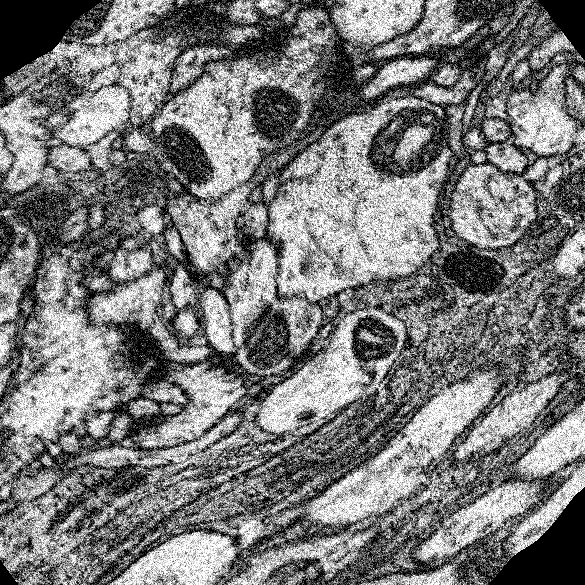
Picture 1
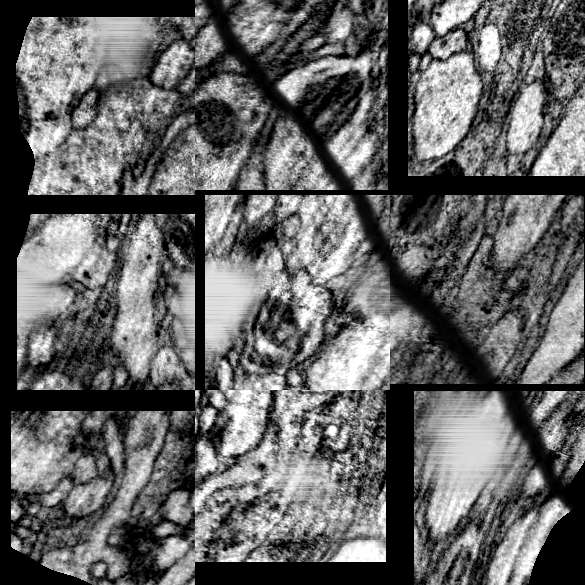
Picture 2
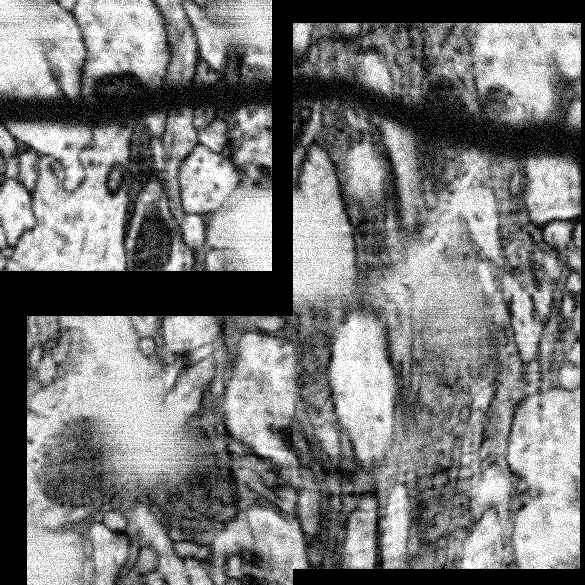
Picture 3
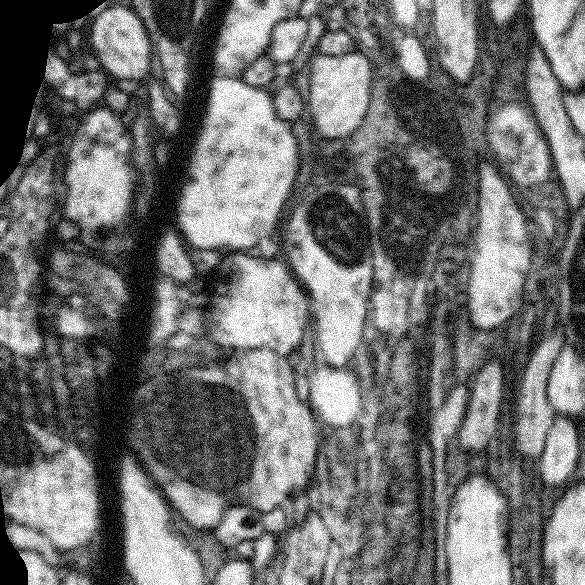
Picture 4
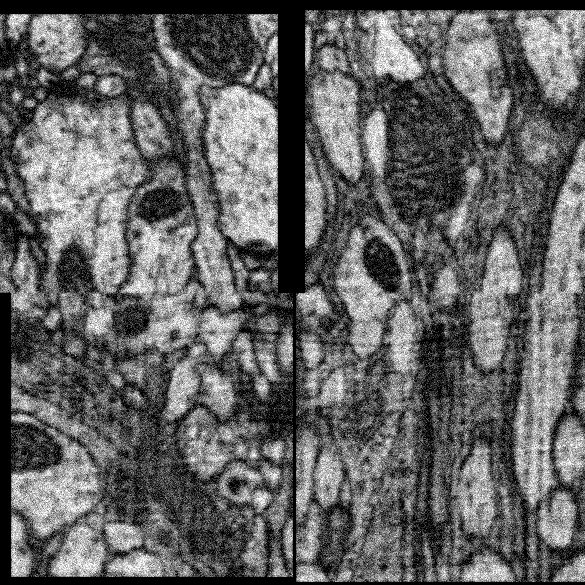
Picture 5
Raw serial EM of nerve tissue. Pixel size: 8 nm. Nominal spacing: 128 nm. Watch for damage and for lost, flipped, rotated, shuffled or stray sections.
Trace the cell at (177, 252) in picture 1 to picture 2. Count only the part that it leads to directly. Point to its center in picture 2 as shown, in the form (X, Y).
(173, 302)

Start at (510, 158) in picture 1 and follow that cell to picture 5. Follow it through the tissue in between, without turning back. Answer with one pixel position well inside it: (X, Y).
(329, 57)

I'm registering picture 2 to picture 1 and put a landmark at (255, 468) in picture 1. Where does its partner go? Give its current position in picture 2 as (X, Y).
(348, 442)

